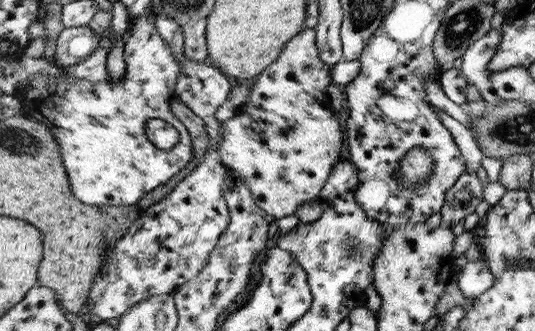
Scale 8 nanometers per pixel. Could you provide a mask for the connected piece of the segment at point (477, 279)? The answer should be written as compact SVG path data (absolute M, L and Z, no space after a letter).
M485 261L468 262L457 276L458 287L464 297L480 297L494 286L494 275L490 273Z

